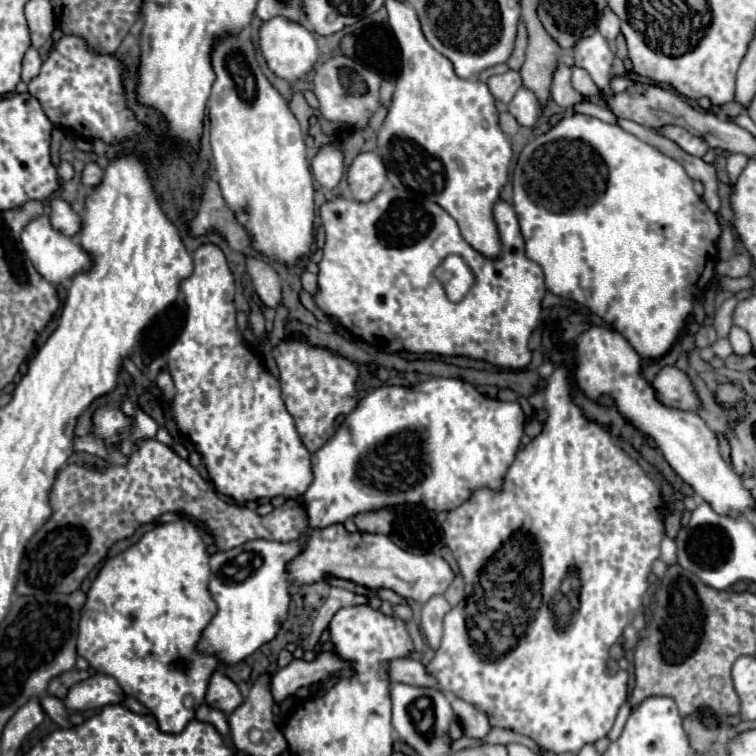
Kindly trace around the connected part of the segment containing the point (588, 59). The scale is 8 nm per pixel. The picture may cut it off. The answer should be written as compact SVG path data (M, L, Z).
M595 30L591 36L577 40L577 48L571 48L571 56L575 60L575 66L585 68L591 74L593 82L603 94L613 94L609 88L609 72L615 56L601 32Z

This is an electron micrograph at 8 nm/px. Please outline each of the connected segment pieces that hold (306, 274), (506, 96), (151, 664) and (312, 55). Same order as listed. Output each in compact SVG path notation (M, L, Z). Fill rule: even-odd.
M303 270L301 272L301 284L303 284L303 288L307 290L307 292L311 292L311 294L317 294L317 274L313 274L313 272L309 272L309 270Z
M509 70L505 74L493 74L487 80L487 86L495 100L509 104L509 100L515 96L515 92L521 88L521 76L515 70Z
M181 518L181 520L177 520L177 522L161 524L161 526L153 528L153 530L149 530L147 534L143 534L143 538L141 538L137 544L133 544L133 546L127 548L125 552L117 554L115 558L109 558L109 560L103 564L103 568L99 570L97 578L95 578L93 584L91 584L91 590L89 590L89 594L87 594L87 604L85 604L85 608L83 608L83 616L81 616L81 622L79 622L77 654L83 656L83 658L87 658L87 662L89 662L97 672L111 674L111 676L119 682L119 686L123 688L123 692L125 692L125 694L133 694L139 702L143 702L143 704L155 714L155 718L159 720L159 728L161 728L163 732L169 732L169 734L181 732L181 730L193 720L195 708L197 708L199 704L205 702L205 690L207 690L209 678L211 678L211 674L217 670L217 660L215 660L213 656L205 656L205 654L197 652L197 648L195 648L195 646L197 646L197 640L199 640L199 636L201 636L201 632L205 630L205 626L211 622L211 618L213 618L215 612L217 612L217 606L215 606L215 602L213 602L213 598L211 598L211 594L209 594L209 576L211 576L211 570L209 570L209 562L207 562L207 560L209 560L209 554L207 554L207 550L205 550L205 544L203 544L199 532L197 532L197 526L195 526L191 520ZM187 696L193 696L193 698L195 698L195 708L185 708L185 706L183 706L183 700L185 700Z
M275 16L273 20L267 20L261 24L259 48L263 58L267 60L269 70L287 82L307 76L319 60L319 48L313 34L303 24L297 24L295 20L285 20L285 16Z

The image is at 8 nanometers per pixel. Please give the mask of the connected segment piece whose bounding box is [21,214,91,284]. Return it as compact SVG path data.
M43 214L41 218L33 220L21 234L21 244L29 256L29 260L33 262L35 270L47 278L49 282L53 284L59 284L63 282L65 278L71 278L83 270L87 270L91 266L91 256L73 240L73 238L67 238L63 236L61 232L53 230L51 224L49 224L49 216Z

